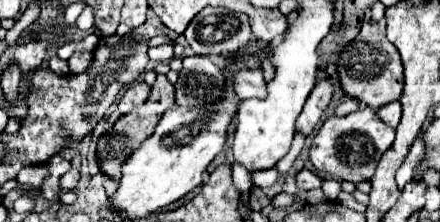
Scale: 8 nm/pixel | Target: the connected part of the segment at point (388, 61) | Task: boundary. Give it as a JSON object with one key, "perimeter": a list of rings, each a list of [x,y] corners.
{"perimeter":[[[385,22],[363,24],[359,36],[345,46],[337,62],[343,92],[347,96],[359,98],[371,108],[381,108],[389,102],[399,100],[403,94],[403,62],[399,50],[385,38]]]}

